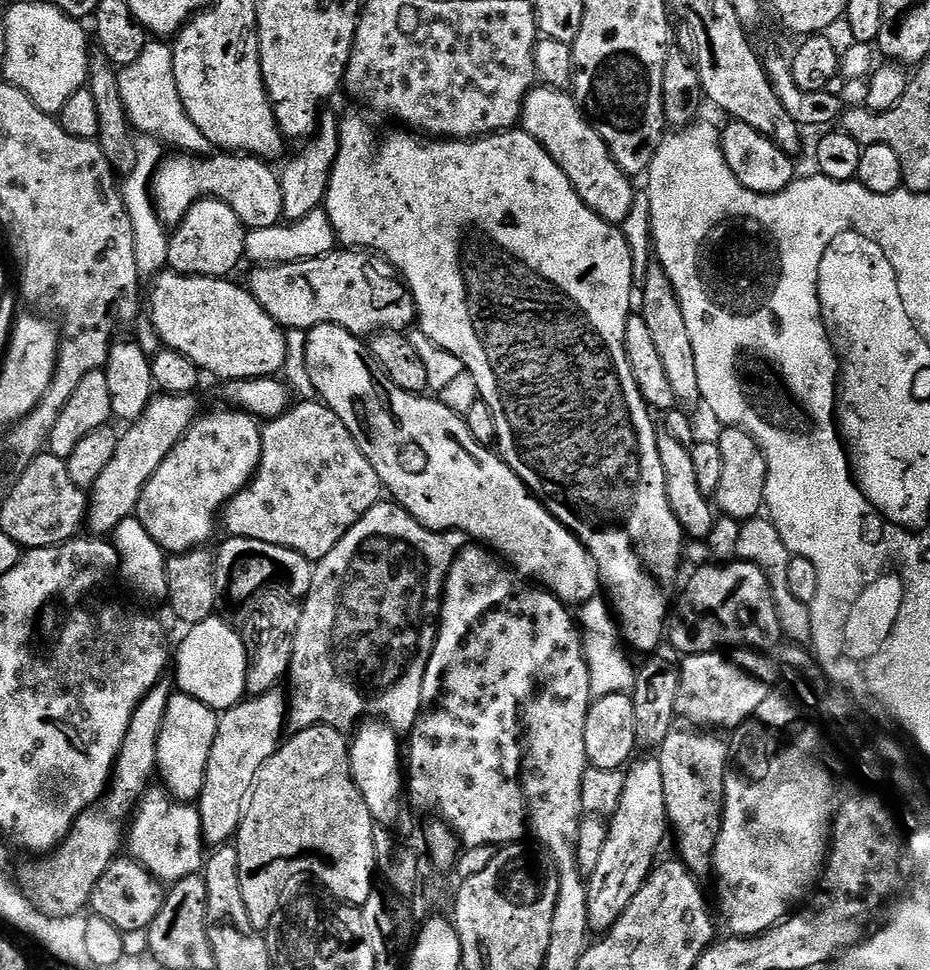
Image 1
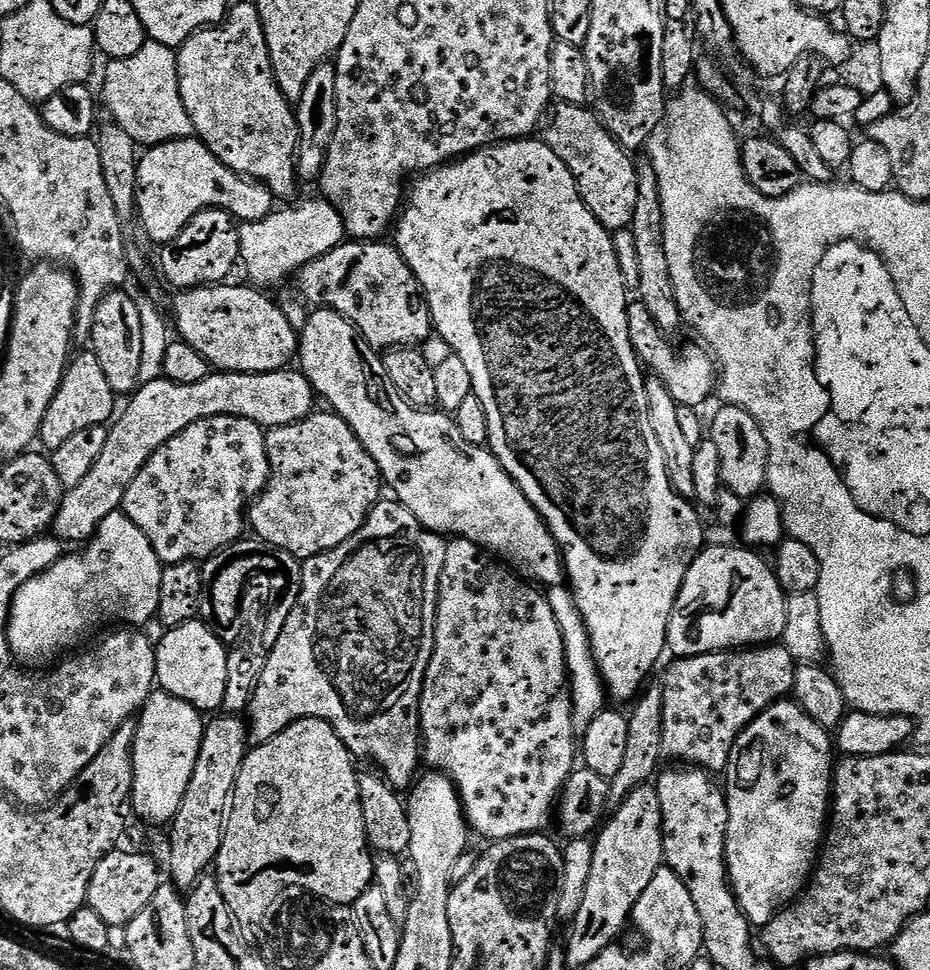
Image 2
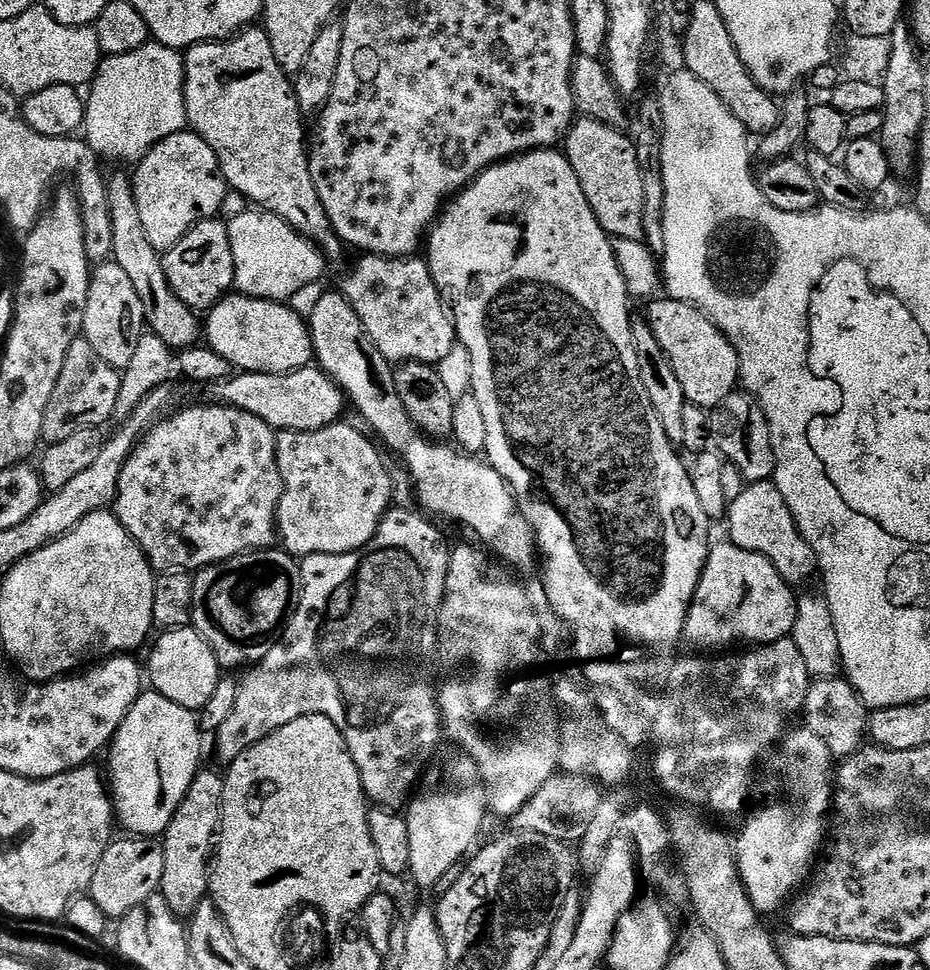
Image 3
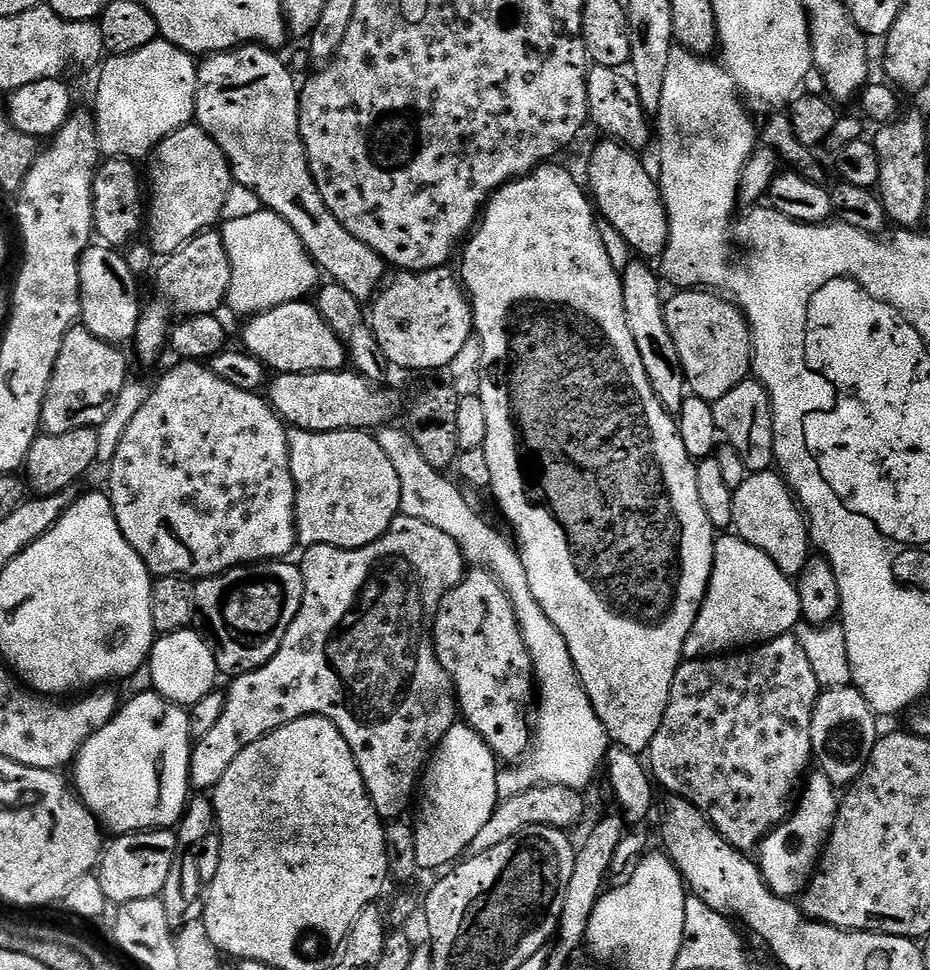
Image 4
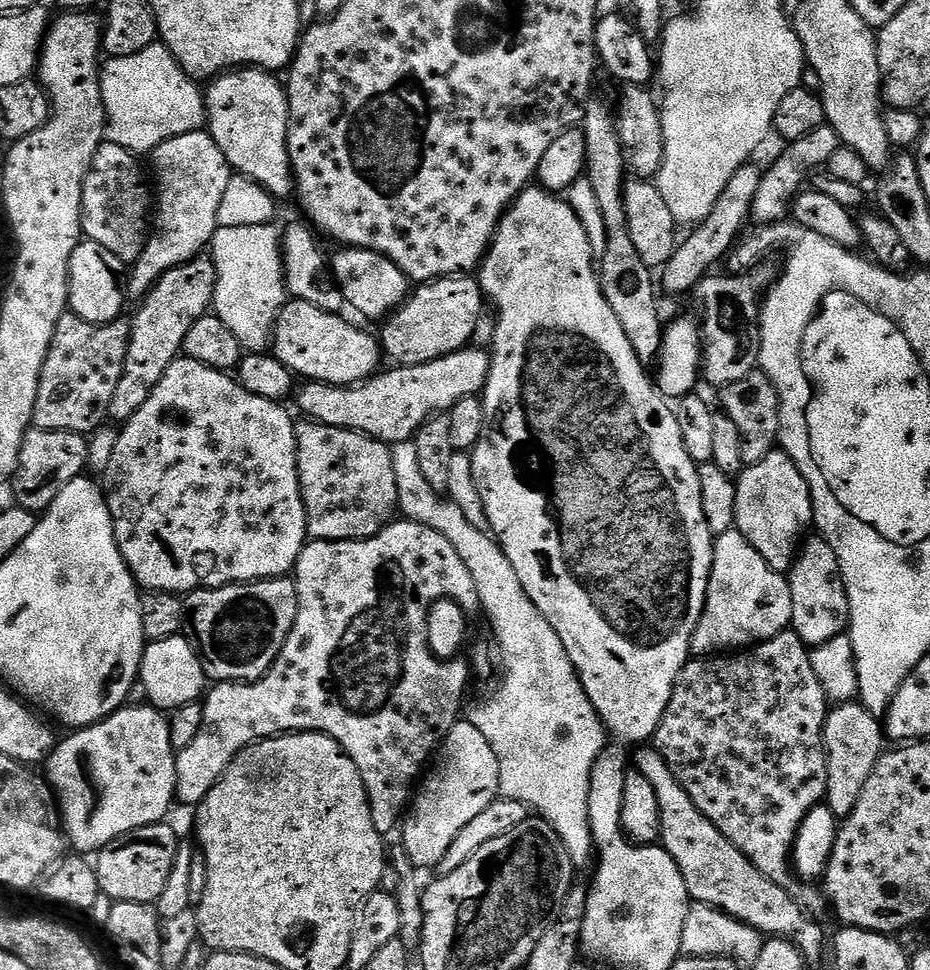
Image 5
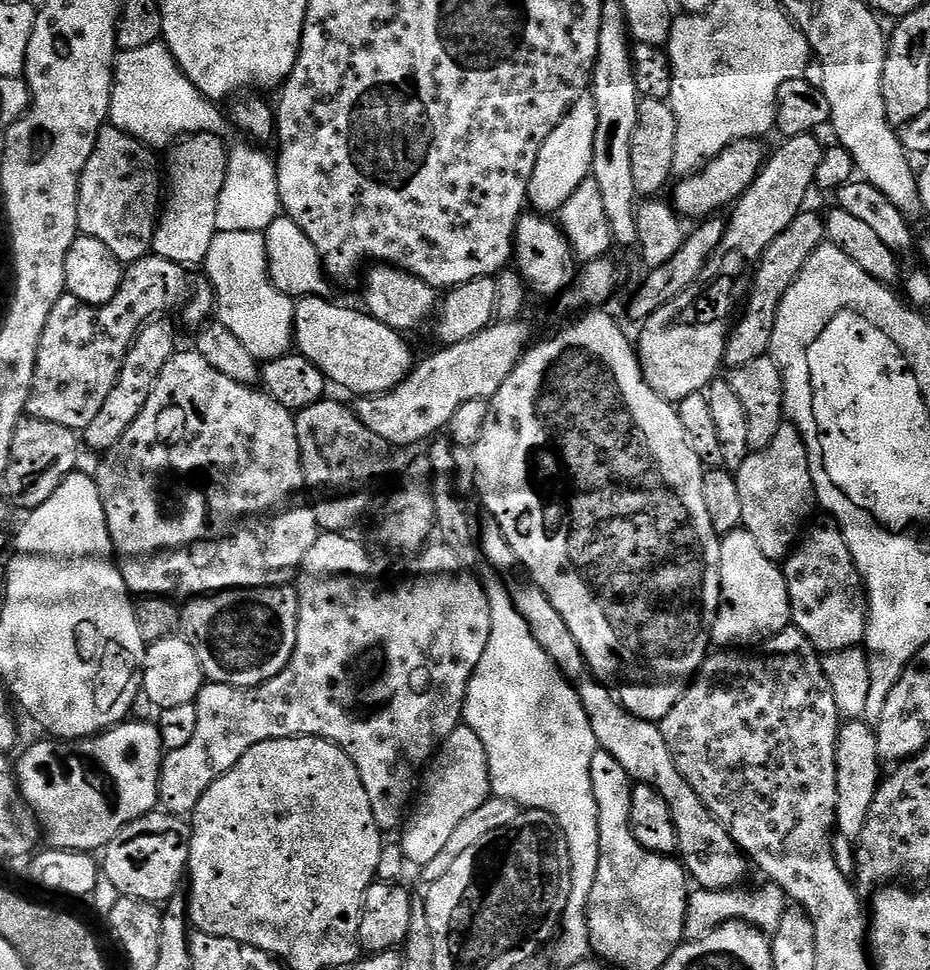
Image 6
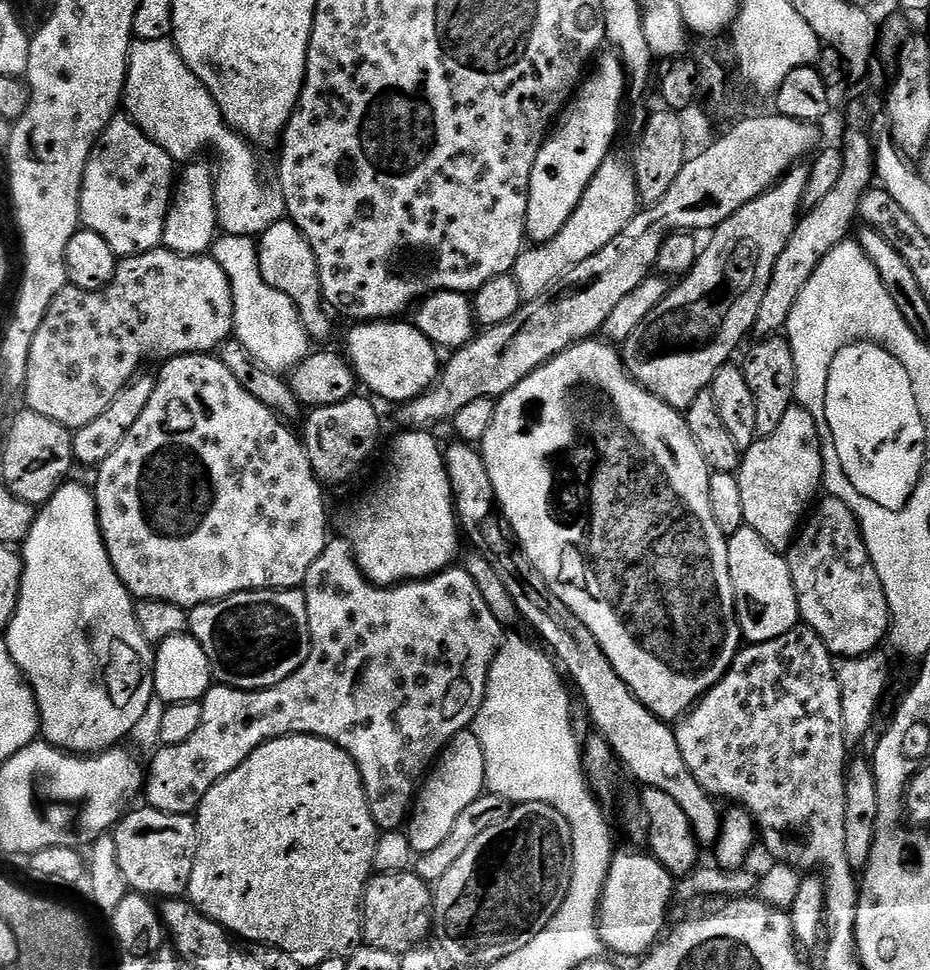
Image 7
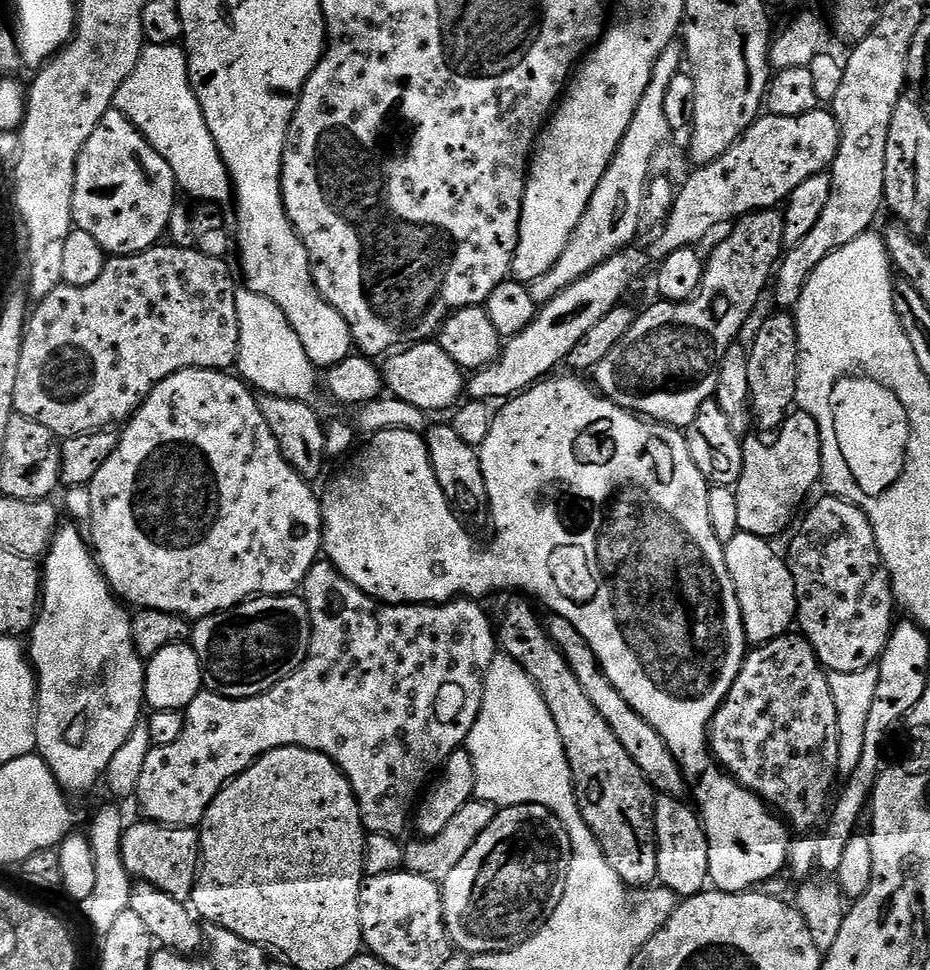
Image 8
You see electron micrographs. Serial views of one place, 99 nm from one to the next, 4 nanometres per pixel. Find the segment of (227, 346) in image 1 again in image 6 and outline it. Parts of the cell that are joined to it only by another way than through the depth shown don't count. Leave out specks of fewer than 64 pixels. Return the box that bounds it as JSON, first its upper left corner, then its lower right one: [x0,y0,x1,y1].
[294,296,412,398]

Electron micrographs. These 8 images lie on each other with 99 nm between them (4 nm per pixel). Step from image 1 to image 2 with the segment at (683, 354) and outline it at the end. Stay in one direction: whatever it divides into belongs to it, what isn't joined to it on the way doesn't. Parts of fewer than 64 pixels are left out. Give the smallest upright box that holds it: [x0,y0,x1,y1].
[632,154,682,334]

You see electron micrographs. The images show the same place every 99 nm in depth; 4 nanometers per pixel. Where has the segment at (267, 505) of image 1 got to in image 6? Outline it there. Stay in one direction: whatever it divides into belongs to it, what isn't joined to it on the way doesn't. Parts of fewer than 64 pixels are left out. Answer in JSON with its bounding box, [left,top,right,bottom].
[295,398,394,533]

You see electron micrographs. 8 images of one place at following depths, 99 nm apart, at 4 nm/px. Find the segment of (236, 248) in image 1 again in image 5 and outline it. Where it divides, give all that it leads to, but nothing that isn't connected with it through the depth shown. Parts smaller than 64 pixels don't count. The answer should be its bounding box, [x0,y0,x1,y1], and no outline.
[108,254,215,422]

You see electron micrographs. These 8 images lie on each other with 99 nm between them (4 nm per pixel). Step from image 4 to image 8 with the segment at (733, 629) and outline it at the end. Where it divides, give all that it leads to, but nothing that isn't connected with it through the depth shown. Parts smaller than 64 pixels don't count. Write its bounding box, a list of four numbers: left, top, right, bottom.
[724,532,797,646]

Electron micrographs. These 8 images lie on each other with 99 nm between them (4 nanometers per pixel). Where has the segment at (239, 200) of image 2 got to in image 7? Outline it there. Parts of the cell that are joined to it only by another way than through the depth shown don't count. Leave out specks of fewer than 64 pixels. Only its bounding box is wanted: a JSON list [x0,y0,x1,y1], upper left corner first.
[162,162,218,256]

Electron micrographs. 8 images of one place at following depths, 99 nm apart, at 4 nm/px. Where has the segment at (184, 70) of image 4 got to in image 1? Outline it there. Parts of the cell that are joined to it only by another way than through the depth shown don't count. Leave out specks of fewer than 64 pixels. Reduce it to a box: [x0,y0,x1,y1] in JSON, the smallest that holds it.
[118,42,209,150]

